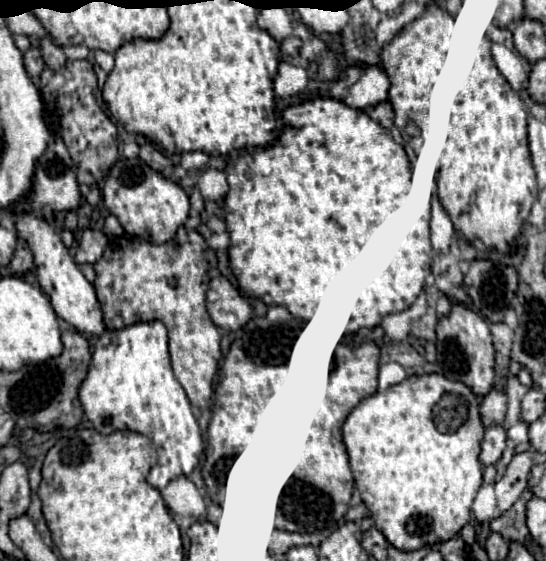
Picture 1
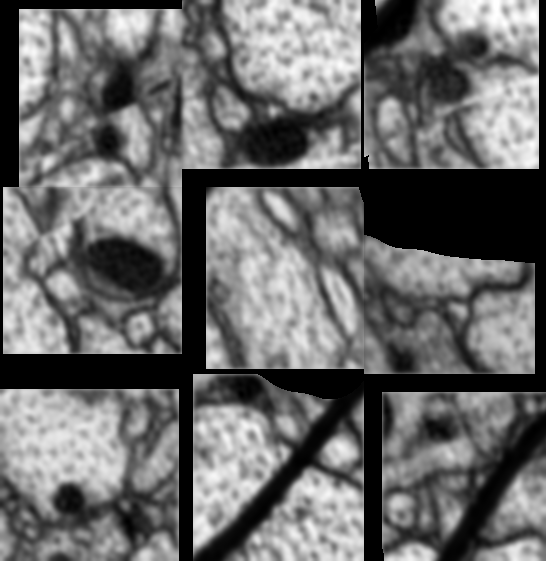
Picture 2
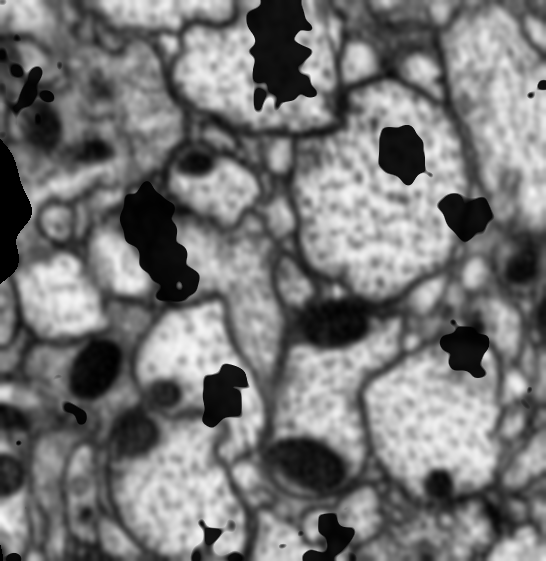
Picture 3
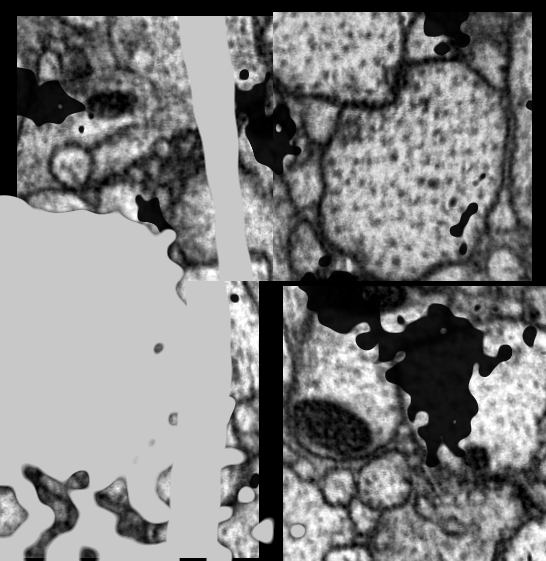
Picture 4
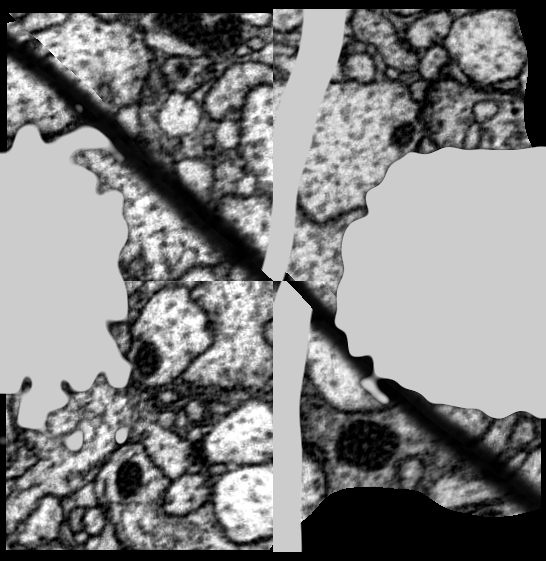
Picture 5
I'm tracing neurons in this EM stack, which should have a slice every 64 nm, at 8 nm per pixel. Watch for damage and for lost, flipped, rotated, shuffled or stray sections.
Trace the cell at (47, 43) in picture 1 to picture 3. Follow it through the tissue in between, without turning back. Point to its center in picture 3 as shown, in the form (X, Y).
(113, 42)

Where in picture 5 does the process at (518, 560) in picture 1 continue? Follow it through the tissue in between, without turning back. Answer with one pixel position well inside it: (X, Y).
(429, 29)

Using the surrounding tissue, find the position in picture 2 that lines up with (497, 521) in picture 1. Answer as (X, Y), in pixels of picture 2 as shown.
(157, 491)

